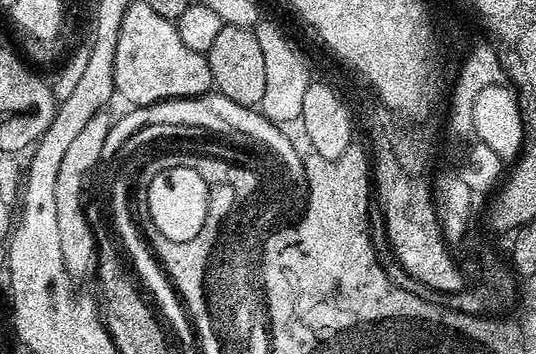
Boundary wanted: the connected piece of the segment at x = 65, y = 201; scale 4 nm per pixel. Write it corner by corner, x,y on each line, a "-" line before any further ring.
107,113
94,115
89,119
81,133
77,133
79,147
65,149
65,157
61,161
61,167
57,169
56,184
56,208
57,227
61,235
62,259
66,269
72,275
85,273
92,268
96,258
95,235
91,227
90,218
83,211
81,193
83,181
87,174
101,163
101,145
105,145
105,136
109,133
113,119

